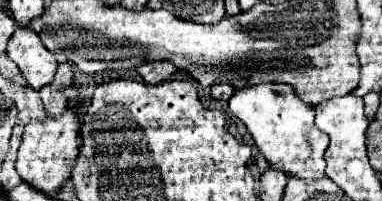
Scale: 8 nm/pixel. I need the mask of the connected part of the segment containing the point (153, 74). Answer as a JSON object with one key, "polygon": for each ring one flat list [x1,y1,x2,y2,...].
{"polygon":[[161,60,161,62,143,62,141,66,137,66,137,74,147,82,147,84,159,84,171,78,171,74,175,74,177,68,173,68,173,64,169,64,169,60]]}

